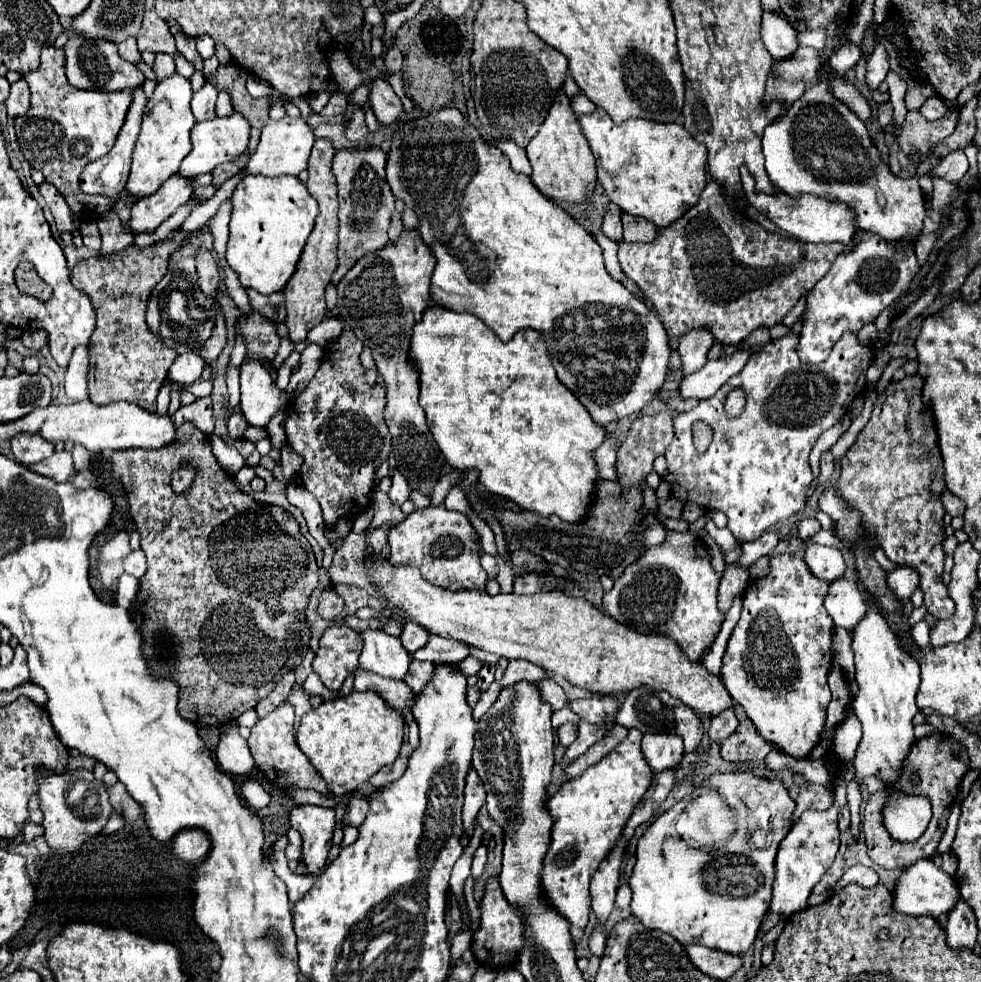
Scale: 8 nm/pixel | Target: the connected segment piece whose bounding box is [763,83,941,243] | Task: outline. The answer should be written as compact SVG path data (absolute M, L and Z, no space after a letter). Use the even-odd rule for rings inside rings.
M827 83L809 87L801 99L787 107L783 117L765 129L763 155L767 175L779 191L791 197L811 193L831 201L845 201L857 211L857 225L863 231L881 235L887 243L917 241L925 217L925 197L918 180L941 162L939 157L927 159L919 163L911 179L895 177L871 143L867 127L829 93ZM879 195L885 197L885 207L879 205Z

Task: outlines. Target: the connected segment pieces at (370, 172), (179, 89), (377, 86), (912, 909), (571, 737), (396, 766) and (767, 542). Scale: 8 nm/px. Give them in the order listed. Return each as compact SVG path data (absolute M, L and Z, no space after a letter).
M343 149L333 157L333 175L339 191L339 265L331 275L333 285L363 255L387 245L387 229L395 211L395 197L385 179L387 155L381 149Z
M173 73L171 77L157 83L155 93L143 113L141 131L133 151L131 175L125 187L135 199L153 195L165 179L179 171L181 161L191 153L191 127L195 125L195 117L191 111L191 95L191 81L179 73Z
M373 79L373 89L369 95L369 101L371 101L377 121L383 125L393 125L399 119L399 115L403 113L401 99L395 95L391 85L383 79Z
M921 859L907 867L893 889L893 909L905 915L927 915L937 919L943 913L949 913L955 903L961 899L959 887L955 883L955 877L947 875L943 869L939 869L933 859Z
M565 723L559 727L559 741L563 747L569 747L577 739L577 725L575 723Z
M399 755L399 759L395 759L395 763L391 763L391 765L387 765L387 767L381 767L381 769L369 779L369 783L371 783L373 787L383 787L385 783L391 783L391 781L399 779L399 777L403 775L405 767L407 767L407 757L405 757L405 755Z
M767 531L759 539L753 539L751 543L743 543L743 547L741 547L743 555L737 563L741 567L751 567L759 557L769 555L777 547L777 543L779 543L779 535L773 531Z

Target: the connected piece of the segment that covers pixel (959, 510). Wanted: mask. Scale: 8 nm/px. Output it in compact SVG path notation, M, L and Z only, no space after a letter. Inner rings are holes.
M943 491L941 493L941 501L943 501L943 505L945 505L945 511L951 515L951 517L955 517L955 515L963 515L963 511L965 511L965 503L963 503L963 499L959 499L957 495L953 495L951 491Z

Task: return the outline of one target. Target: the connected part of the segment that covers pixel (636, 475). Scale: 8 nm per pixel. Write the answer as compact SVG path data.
M661 411L661 413L641 413L637 415L637 419L633 421L629 435L625 439L625 443L619 447L617 451L617 471L619 471L619 483L623 489L629 489L633 485L639 485L641 481L645 481L645 477L653 471L653 461L659 455L665 455L667 447L671 445L673 439L673 415L671 411Z

